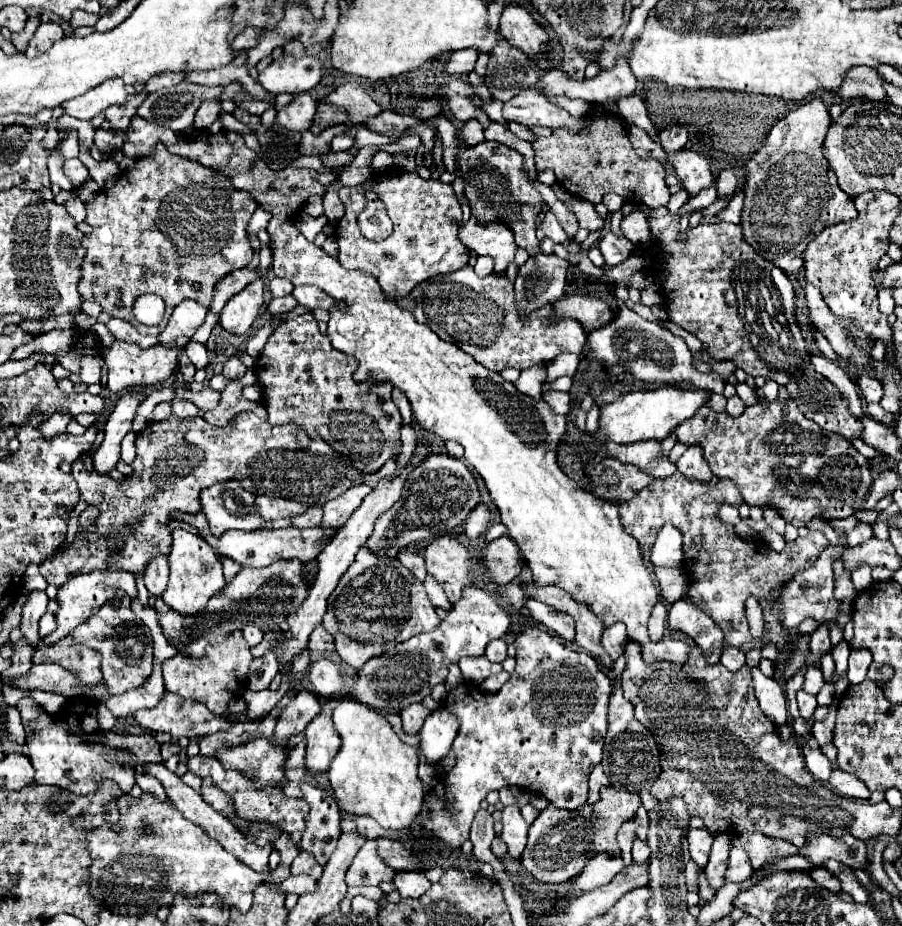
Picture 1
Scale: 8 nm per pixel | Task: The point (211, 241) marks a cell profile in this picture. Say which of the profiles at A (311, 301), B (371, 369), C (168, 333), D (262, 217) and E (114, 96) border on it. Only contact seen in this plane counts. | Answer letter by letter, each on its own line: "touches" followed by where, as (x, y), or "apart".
A: apart
B: touches (203, 165)
C: touches (179, 304)
D: touches (249, 220)
E: apart

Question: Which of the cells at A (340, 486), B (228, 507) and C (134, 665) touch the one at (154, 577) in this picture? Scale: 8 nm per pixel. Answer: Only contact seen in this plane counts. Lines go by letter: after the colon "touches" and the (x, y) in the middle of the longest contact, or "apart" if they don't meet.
A: touches (151, 560)
B: apart
C: apart

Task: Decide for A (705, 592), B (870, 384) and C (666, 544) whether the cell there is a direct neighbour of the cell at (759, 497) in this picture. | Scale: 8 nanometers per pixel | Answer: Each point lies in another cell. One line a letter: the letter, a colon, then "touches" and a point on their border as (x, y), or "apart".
A: touches (735, 485)
B: apart
C: apart

